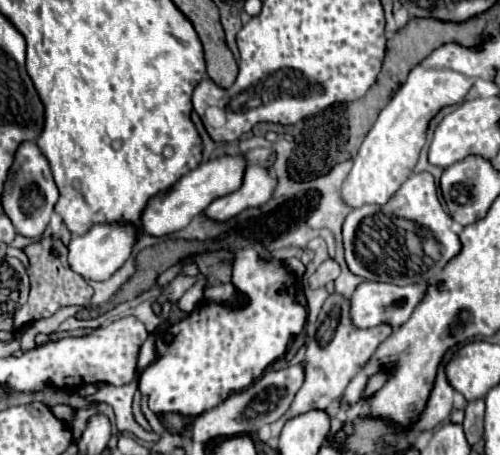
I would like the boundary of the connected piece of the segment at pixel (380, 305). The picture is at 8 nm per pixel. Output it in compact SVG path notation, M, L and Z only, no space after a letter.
M432 278L424 284L408 284L408 286L396 286L396 284L384 284L384 282L364 282L356 288L354 296L350 298L350 318L358 328L372 328L378 324L402 326L412 316L412 310L420 304L420 298L424 298L428 286L438 286L438 284L440 284L438 278Z

